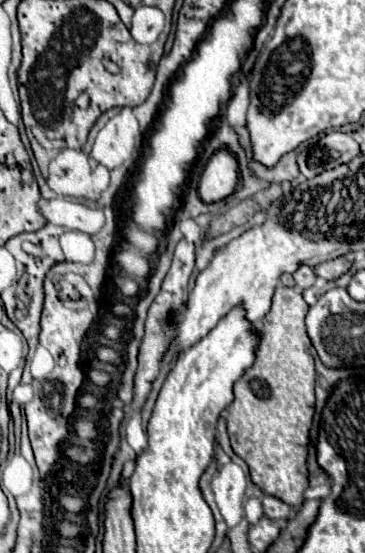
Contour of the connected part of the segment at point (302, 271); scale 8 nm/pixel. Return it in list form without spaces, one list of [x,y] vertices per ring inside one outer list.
[[[300,265],[300,269],[294,273],[294,279],[296,279],[296,285],[300,289],[306,289],[306,287],[310,287],[314,283],[316,275],[312,273],[312,269],[308,265]]]

